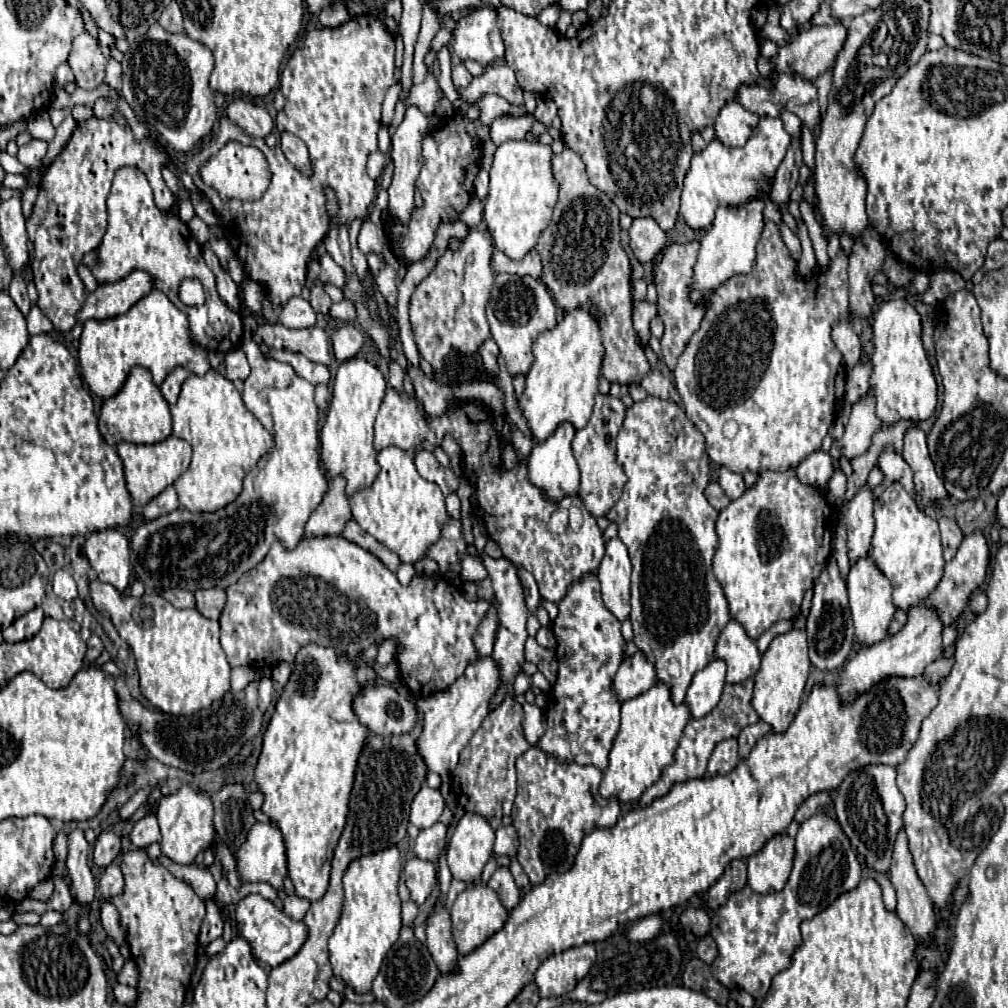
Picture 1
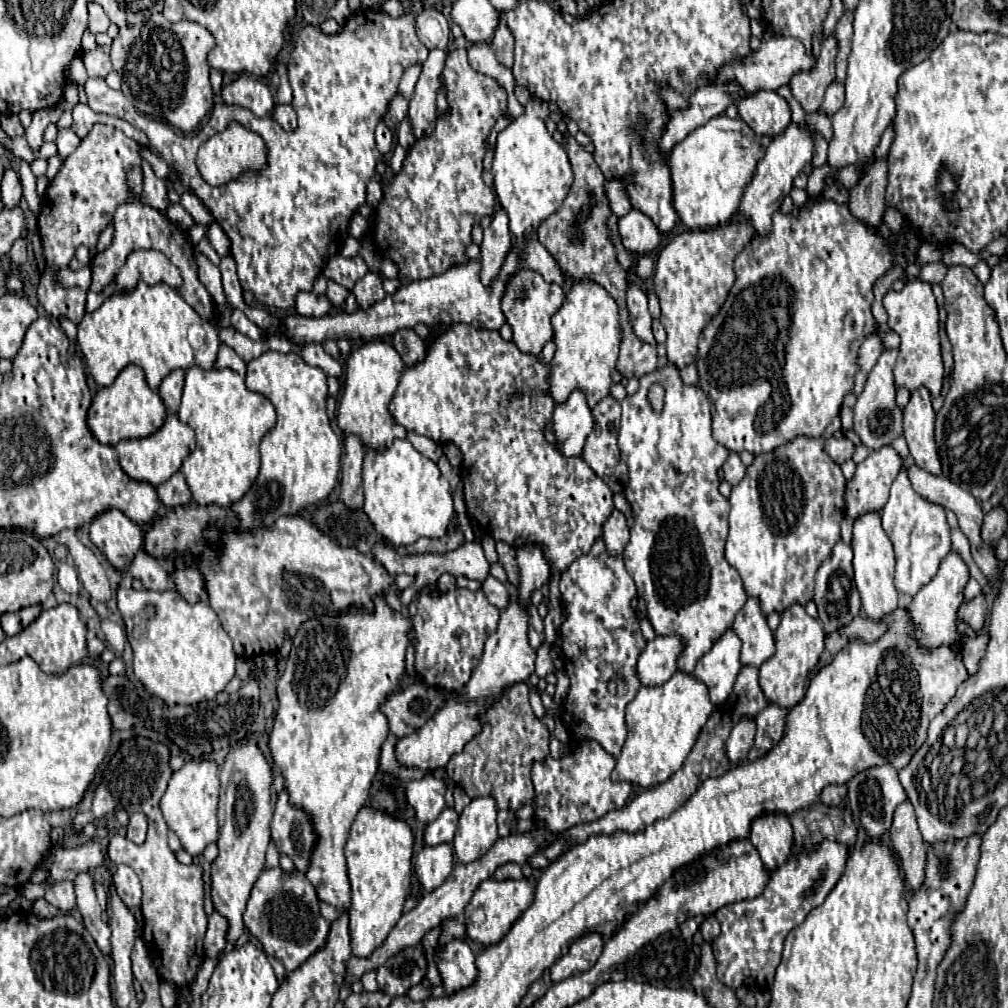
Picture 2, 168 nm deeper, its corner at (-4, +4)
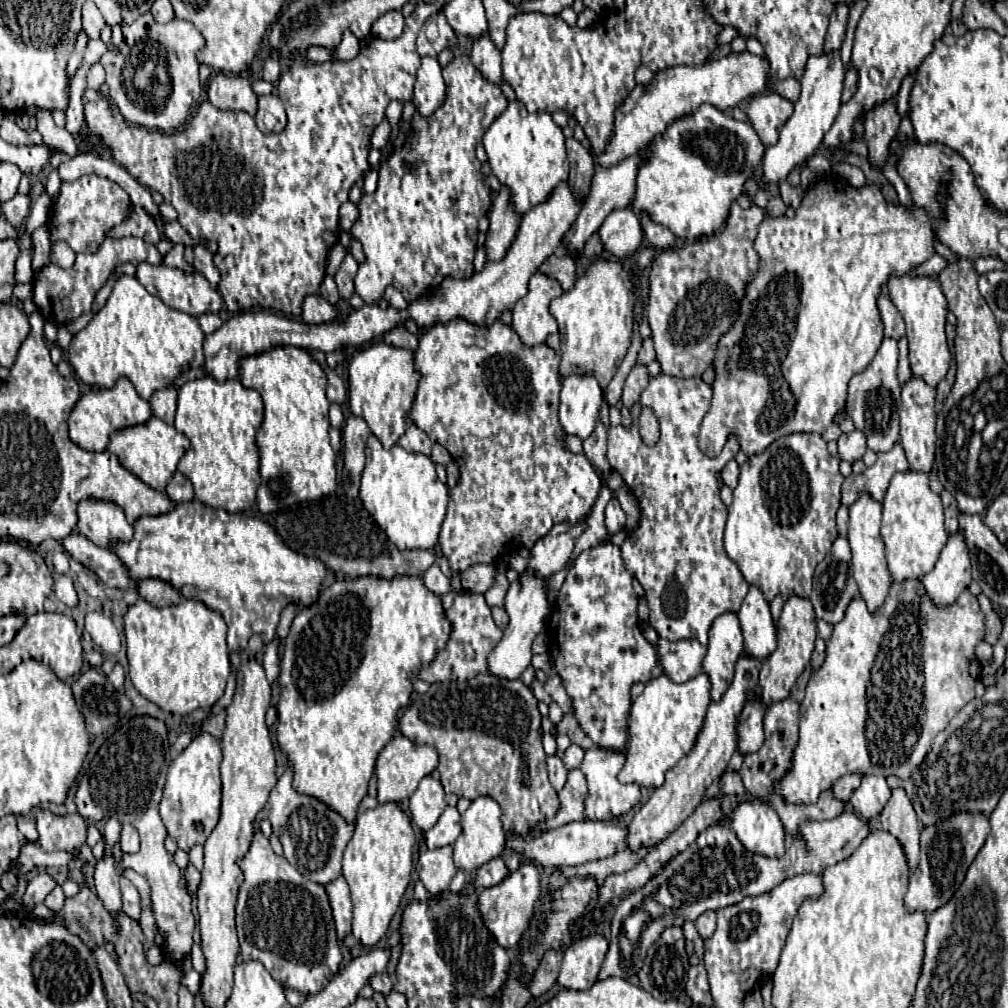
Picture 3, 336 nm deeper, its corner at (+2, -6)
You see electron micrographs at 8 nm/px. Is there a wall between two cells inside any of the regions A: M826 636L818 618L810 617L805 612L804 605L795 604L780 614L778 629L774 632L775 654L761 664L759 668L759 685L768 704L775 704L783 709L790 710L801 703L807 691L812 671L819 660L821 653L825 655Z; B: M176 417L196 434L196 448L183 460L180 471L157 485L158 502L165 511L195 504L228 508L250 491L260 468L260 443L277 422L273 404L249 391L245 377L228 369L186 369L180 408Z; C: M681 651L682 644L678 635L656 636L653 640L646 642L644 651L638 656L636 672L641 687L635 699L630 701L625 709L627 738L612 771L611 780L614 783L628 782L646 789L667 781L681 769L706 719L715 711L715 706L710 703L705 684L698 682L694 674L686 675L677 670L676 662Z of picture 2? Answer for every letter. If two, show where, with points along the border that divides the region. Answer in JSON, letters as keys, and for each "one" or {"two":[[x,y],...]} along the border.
{"A":"one","B":{"two":[[181,470],[188,487],[192,503]]},"C":{"two":[[678,670],[659,686],[641,686]]}}

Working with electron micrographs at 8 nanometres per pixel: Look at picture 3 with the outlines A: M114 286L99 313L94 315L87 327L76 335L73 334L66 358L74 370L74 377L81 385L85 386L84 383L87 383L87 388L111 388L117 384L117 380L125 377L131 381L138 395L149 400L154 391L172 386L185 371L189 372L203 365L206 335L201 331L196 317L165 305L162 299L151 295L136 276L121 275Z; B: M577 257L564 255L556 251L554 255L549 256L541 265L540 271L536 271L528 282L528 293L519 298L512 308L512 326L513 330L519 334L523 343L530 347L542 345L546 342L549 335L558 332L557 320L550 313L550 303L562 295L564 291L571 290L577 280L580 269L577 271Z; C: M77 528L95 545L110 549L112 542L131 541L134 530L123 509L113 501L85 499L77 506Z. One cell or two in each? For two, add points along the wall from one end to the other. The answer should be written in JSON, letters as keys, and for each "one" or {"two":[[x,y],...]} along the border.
{"A":"one","B":{"two":[[540,269],[542,272],[552,276],[560,284],[563,292]]},"C":"one"}

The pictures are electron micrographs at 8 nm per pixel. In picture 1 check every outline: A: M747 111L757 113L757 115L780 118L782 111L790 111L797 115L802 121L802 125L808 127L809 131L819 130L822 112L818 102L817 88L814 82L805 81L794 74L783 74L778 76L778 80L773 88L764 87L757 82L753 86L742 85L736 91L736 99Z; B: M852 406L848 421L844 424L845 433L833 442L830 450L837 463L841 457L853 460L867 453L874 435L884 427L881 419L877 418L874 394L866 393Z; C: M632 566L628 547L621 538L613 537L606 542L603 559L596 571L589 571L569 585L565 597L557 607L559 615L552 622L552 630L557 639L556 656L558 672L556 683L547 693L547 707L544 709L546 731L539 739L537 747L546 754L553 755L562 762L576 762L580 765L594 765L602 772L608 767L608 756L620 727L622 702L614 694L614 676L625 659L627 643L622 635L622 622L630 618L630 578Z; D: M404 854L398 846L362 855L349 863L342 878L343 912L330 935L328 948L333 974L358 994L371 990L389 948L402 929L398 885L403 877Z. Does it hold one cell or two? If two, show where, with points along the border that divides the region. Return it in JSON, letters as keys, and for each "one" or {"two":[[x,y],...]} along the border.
{"A":"one","B":"one","C":{"two":[[597,572],[602,602],[622,621]]},"D":"one"}

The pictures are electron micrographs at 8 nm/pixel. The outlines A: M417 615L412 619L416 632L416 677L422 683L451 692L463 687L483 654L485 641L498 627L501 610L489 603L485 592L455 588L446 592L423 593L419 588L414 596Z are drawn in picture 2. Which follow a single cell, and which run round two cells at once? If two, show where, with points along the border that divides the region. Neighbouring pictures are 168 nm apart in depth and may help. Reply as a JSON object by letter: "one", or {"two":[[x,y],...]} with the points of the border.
{"A":"one"}

